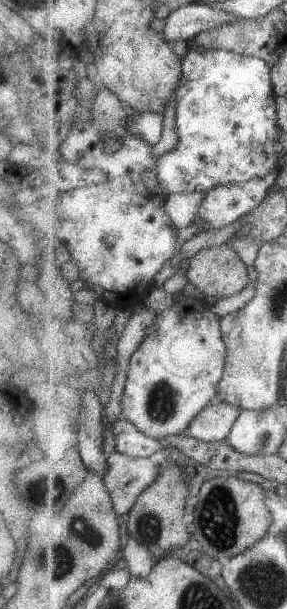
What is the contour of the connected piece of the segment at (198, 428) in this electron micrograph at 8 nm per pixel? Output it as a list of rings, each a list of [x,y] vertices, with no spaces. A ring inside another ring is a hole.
[[[213,402],[193,419],[189,435],[205,442],[226,441],[241,411],[239,406],[229,402]]]

